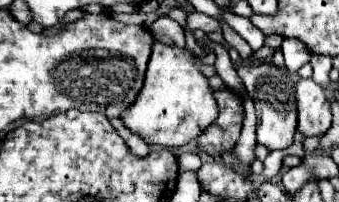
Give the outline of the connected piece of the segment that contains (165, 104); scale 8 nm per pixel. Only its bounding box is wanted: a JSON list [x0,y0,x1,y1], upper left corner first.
[123,44,217,148]

